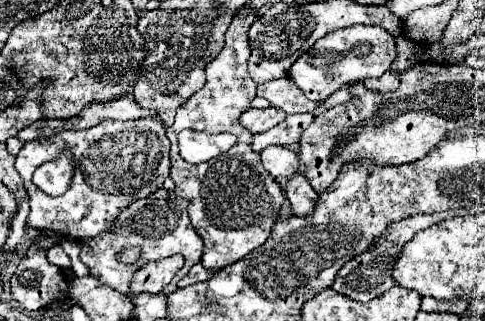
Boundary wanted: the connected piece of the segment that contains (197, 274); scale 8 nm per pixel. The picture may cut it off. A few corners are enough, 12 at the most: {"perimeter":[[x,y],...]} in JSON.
{"perimeter":[[202,262],[194,264],[178,286],[190,286],[212,278],[218,270],[208,270]]}

